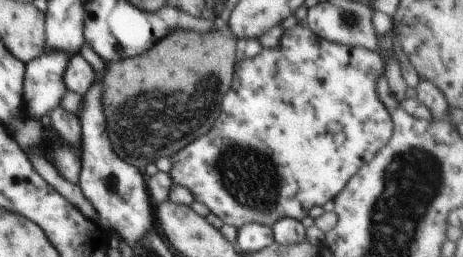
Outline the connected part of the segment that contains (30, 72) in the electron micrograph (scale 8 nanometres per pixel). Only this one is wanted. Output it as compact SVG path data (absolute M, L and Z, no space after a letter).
M45 50L42 56L26 64L23 97L26 110L32 117L40 120L42 116L60 106L63 96L68 90L63 78L71 58L72 56L67 51Z

